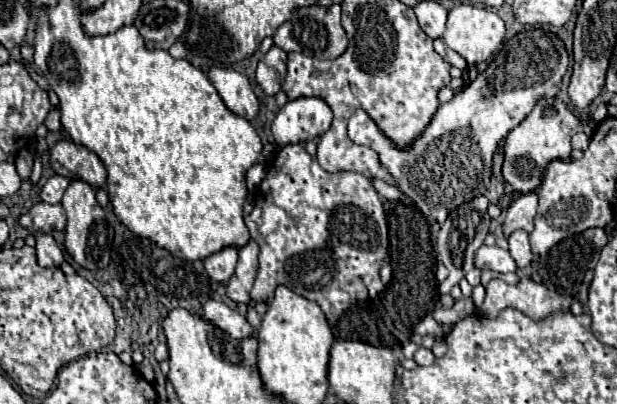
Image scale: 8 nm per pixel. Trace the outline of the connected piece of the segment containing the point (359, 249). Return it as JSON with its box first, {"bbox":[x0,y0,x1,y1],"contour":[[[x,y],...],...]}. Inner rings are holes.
{"bbox":[244,144,388,324],"contour":[[[302,144],[284,146],[268,164],[268,174],[258,188],[254,210],[244,222],[260,246],[260,270],[252,288],[252,302],[270,304],[276,286],[284,284],[292,292],[320,304],[328,322],[334,324],[344,310],[384,290],[380,268],[388,256],[388,224],[374,186],[366,176],[356,172],[328,174],[316,158],[306,154]],[[300,206],[304,206],[302,212],[298,210]]]}

